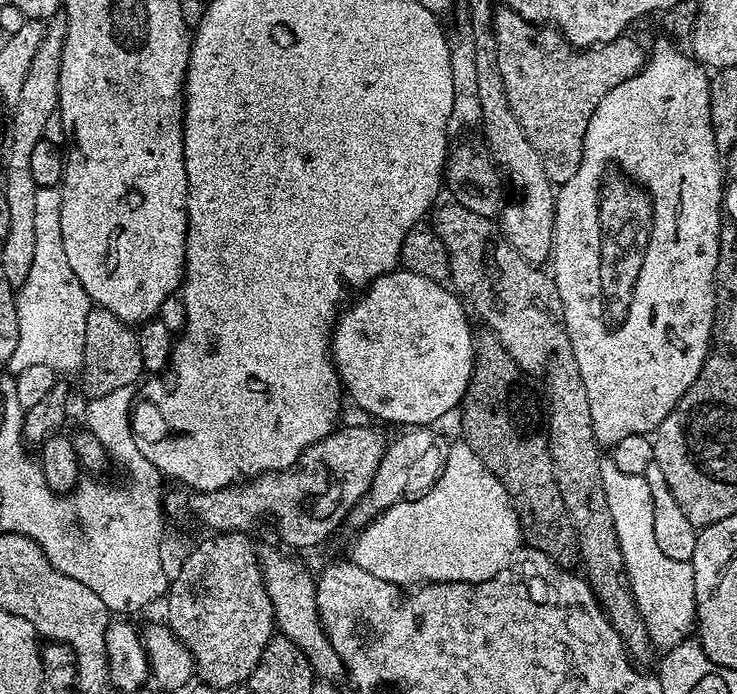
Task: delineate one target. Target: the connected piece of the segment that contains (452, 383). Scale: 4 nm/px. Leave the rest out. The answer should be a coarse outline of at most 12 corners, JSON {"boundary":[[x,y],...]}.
{"boundary":[[387,272],[337,315],[362,411],[428,426],[476,364],[463,299]]}

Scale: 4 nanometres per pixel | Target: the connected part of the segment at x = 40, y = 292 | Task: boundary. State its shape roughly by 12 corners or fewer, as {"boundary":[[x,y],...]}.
{"boundary":[[59,187],[37,188],[34,260],[8,368],[84,364],[90,301],[62,247]]}

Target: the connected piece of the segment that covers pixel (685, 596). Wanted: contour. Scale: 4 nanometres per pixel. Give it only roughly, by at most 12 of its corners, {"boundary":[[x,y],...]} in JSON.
{"boundary":[[643,475],[608,505],[653,649],[696,624],[691,563],[654,536]]}

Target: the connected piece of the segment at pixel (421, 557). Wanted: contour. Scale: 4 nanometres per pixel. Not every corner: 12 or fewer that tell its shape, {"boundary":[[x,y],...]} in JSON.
{"boundary":[[457,442],[436,485],[383,509],[351,563],[397,586],[512,563],[508,492]]}

